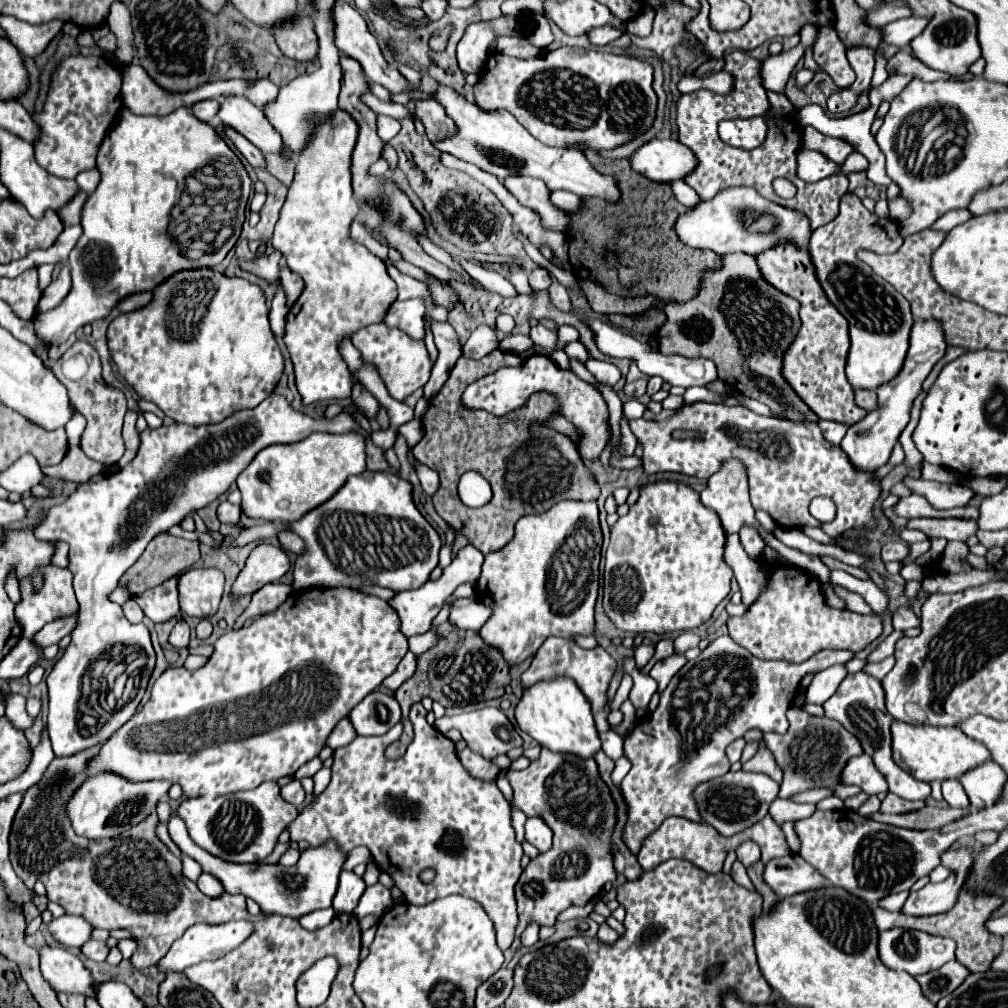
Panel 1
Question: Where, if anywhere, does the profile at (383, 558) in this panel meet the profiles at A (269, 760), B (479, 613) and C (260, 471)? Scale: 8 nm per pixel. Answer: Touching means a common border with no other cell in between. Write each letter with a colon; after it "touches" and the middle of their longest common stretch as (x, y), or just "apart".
A: touches (326, 587)
B: apart
C: touches (327, 499)

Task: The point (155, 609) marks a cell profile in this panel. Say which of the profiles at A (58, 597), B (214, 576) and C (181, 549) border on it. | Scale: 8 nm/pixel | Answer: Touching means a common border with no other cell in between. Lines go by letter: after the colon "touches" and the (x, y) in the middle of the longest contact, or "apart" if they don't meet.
A: apart
B: touches (177, 595)
C: touches (156, 586)

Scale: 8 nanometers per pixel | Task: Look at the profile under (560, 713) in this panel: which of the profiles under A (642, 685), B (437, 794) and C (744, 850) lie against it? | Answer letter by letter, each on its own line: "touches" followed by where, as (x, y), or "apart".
A: apart
B: apart
C: apart

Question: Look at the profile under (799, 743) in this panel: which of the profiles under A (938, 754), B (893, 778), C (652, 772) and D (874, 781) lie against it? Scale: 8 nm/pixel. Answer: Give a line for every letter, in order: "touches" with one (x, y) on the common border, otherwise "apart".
A: apart
B: touches (847, 730)
C: touches (787, 722)
D: touches (843, 771)

